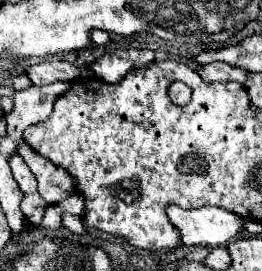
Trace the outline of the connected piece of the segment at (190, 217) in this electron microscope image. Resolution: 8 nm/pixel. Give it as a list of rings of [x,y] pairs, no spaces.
[[[172,205],[166,211],[168,211],[170,221],[178,227],[184,245],[210,245],[210,247],[224,245],[244,229],[244,217],[240,217],[240,215],[236,215],[236,213],[228,211],[228,209],[222,209],[222,207],[180,209],[180,207]]]

